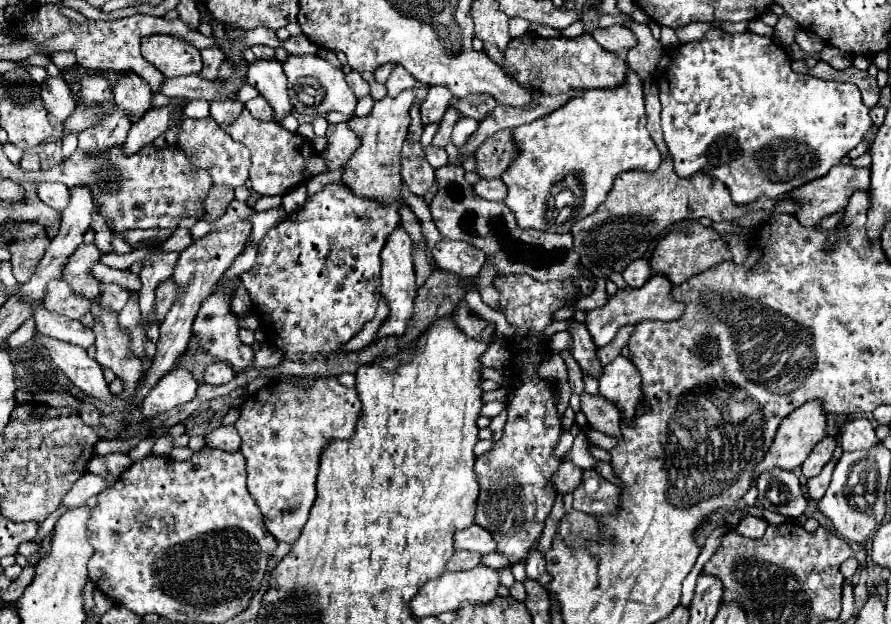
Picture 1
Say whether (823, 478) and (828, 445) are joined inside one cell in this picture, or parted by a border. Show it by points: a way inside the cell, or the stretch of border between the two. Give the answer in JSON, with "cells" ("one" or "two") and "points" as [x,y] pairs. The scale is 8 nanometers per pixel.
{"cells":"two","points":[[808,478],[813,478],[814,476],[820,474],[820,472],[824,469],[824,466],[836,454],[838,454]]}

